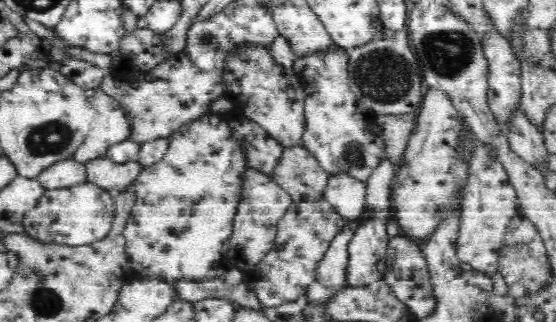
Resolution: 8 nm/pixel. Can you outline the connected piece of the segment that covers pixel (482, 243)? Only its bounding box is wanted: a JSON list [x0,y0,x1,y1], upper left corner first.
[457,145,519,275]

